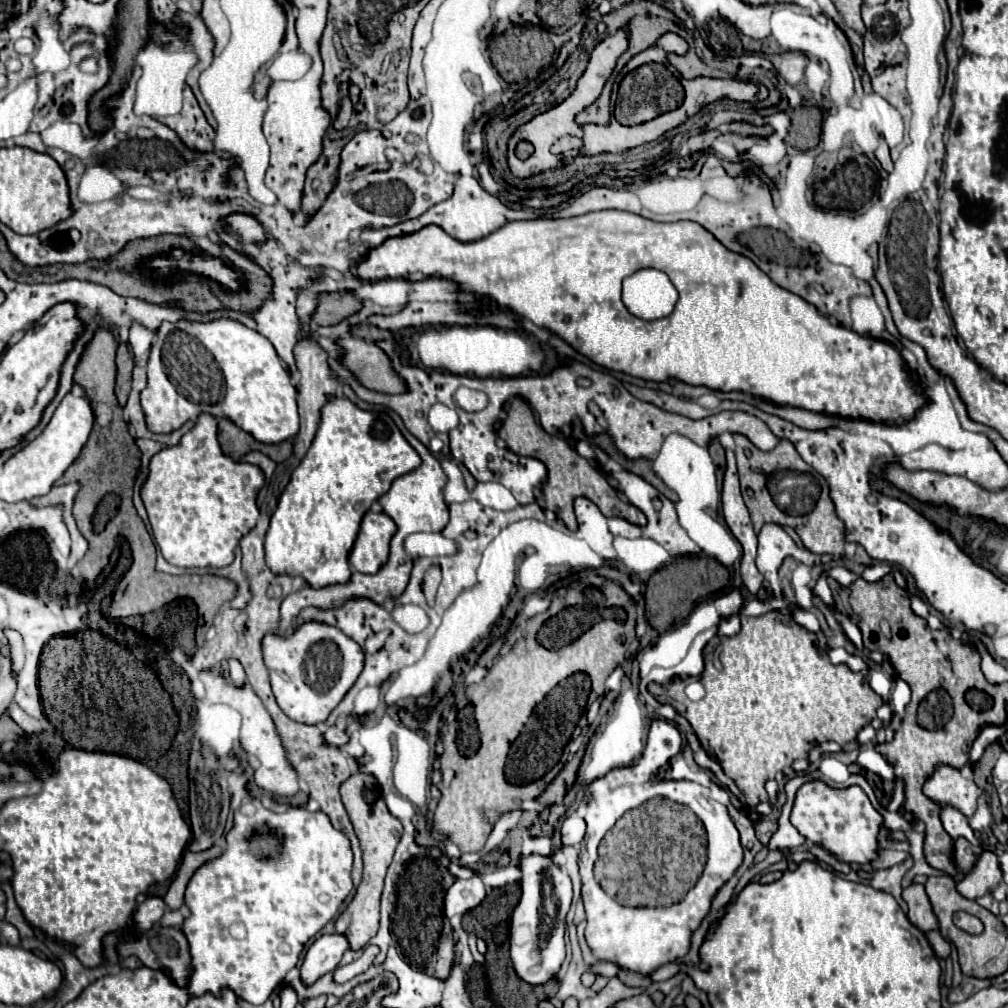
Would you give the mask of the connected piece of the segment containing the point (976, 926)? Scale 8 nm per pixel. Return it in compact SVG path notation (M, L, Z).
M956 914L956 916L954 916L954 924L956 924L958 928L970 932L970 934L980 934L980 932L984 930L982 922L978 922L972 914Z

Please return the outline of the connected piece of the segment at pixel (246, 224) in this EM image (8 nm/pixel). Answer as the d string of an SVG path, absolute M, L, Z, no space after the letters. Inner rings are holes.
M232 214L232 218L228 218L228 226L240 242L264 242L262 226L248 214Z

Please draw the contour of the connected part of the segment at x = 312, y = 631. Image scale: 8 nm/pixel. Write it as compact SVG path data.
M308 622L292 636L264 638L264 662L270 670L272 692L278 706L294 722L322 724L354 686L364 666L362 648L334 626Z

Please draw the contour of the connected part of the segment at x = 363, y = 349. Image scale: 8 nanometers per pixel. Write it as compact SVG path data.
M342 336L338 344L346 350L346 366L364 386L386 394L406 392L406 382L392 368L390 356L374 342L356 336Z

